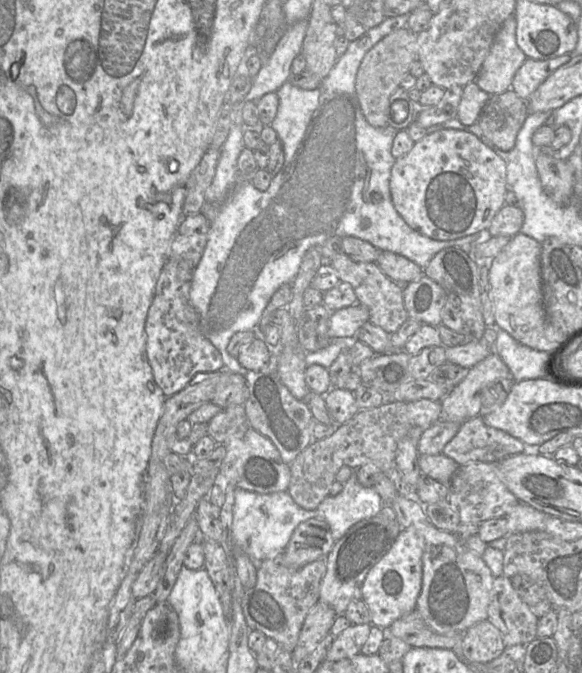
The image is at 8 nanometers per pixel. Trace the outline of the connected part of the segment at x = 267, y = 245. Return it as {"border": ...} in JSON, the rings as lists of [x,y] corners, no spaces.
{"border":[[[404,14],[400,16],[385,18],[385,20],[378,26],[371,28],[358,39],[350,42],[346,52],[337,59],[334,67],[331,69],[329,74],[321,81],[321,84],[317,88],[306,90],[296,87],[290,81],[285,82],[276,91],[279,98],[278,111],[276,117],[270,124],[270,126],[276,131],[278,139],[282,144],[285,160],[281,170],[272,178],[269,188],[266,191],[260,191],[252,185],[252,176],[238,175],[237,182],[235,183],[234,187],[232,187],[231,191],[223,202],[206,204],[205,201],[205,205],[202,208],[201,213],[203,213],[209,221],[210,229],[208,233],[208,241],[202,258],[198,265],[194,268],[193,280],[190,288],[190,303],[199,316],[201,332],[220,352],[226,370],[241,374],[243,376],[246,375],[249,370],[241,366],[236,357],[230,355],[227,352],[227,346],[230,342],[230,339],[237,332],[257,329],[264,309],[270,302],[272,296],[281,286],[291,283],[294,280],[300,269],[300,265],[306,252],[312,248],[321,248],[321,246],[329,238],[344,238],[350,236],[365,240],[379,251],[389,251],[404,256],[424,270],[424,268],[429,264],[431,258],[433,258],[433,256],[442,249],[449,247],[459,247],[461,249],[467,249],[467,247],[471,247],[473,244],[480,242],[484,237],[488,236],[488,232],[486,229],[483,232],[465,236],[456,240],[433,240],[427,236],[420,234],[419,232],[413,230],[410,226],[408,226],[408,224],[399,215],[393,205],[389,182],[391,169],[396,160],[392,156],[391,149],[394,137],[398,131],[389,126],[386,126],[384,128],[376,128],[371,126],[367,122],[360,107],[355,84],[358,69],[366,53],[390,33],[405,28],[408,23],[409,15],[410,14]]]}

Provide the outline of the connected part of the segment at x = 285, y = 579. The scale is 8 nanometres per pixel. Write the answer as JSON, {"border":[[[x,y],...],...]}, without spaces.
{"border":[[[325,558],[292,569],[278,559],[267,559],[258,564],[256,583],[245,591],[241,599],[242,611],[250,630],[257,630],[275,640],[280,648],[292,653],[299,638],[305,617],[319,601],[320,583],[326,573]]]}

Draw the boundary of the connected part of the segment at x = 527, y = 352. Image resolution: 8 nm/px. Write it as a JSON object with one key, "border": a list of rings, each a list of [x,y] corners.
{"border":[[[498,327],[495,330],[497,339],[494,351],[509,368],[511,379],[520,382],[543,378],[548,353],[521,344]]]}

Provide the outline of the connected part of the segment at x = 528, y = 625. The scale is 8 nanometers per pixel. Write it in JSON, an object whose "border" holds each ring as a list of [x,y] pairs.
{"border":[[[495,577],[487,620],[498,628],[506,648],[526,646],[537,638],[540,618],[520,598],[510,577]]]}

